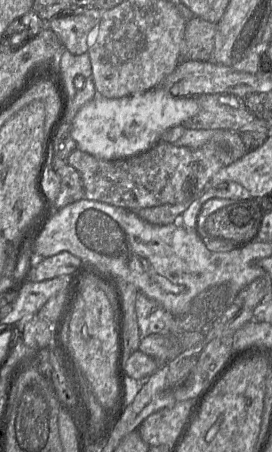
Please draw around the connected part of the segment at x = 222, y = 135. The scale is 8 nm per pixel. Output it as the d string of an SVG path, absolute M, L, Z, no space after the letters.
M186 129L175 143L180 147L201 149L213 154L224 166L237 161L249 151L240 137L240 132L224 129Z

